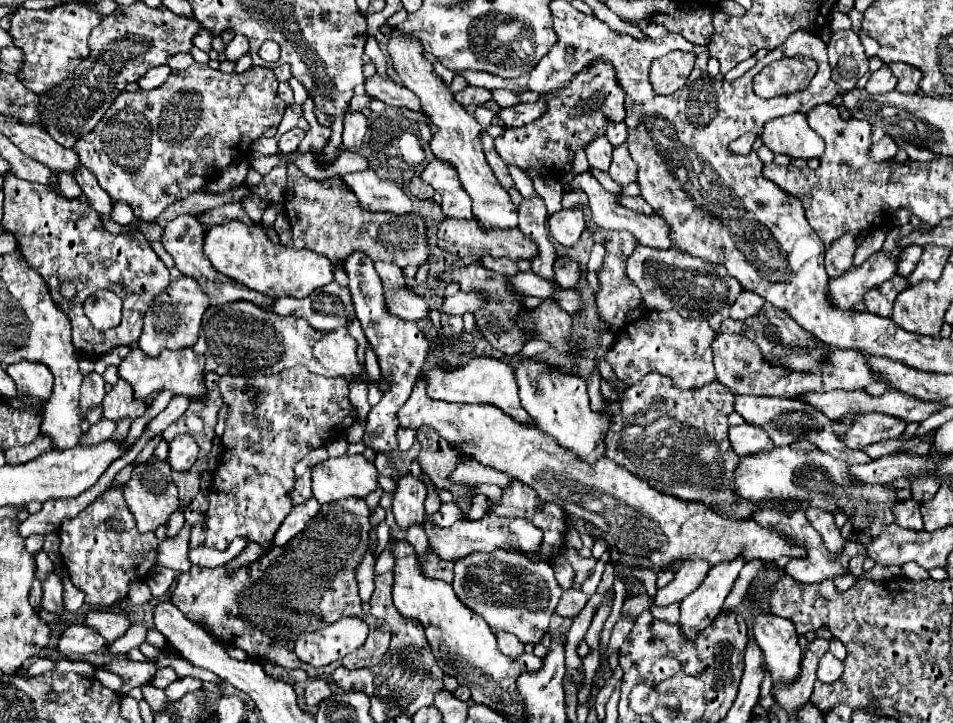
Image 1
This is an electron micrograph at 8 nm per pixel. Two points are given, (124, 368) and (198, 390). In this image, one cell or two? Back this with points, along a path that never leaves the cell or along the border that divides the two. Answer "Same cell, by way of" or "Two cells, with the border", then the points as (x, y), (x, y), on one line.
Same cell, by way of (181, 381)

